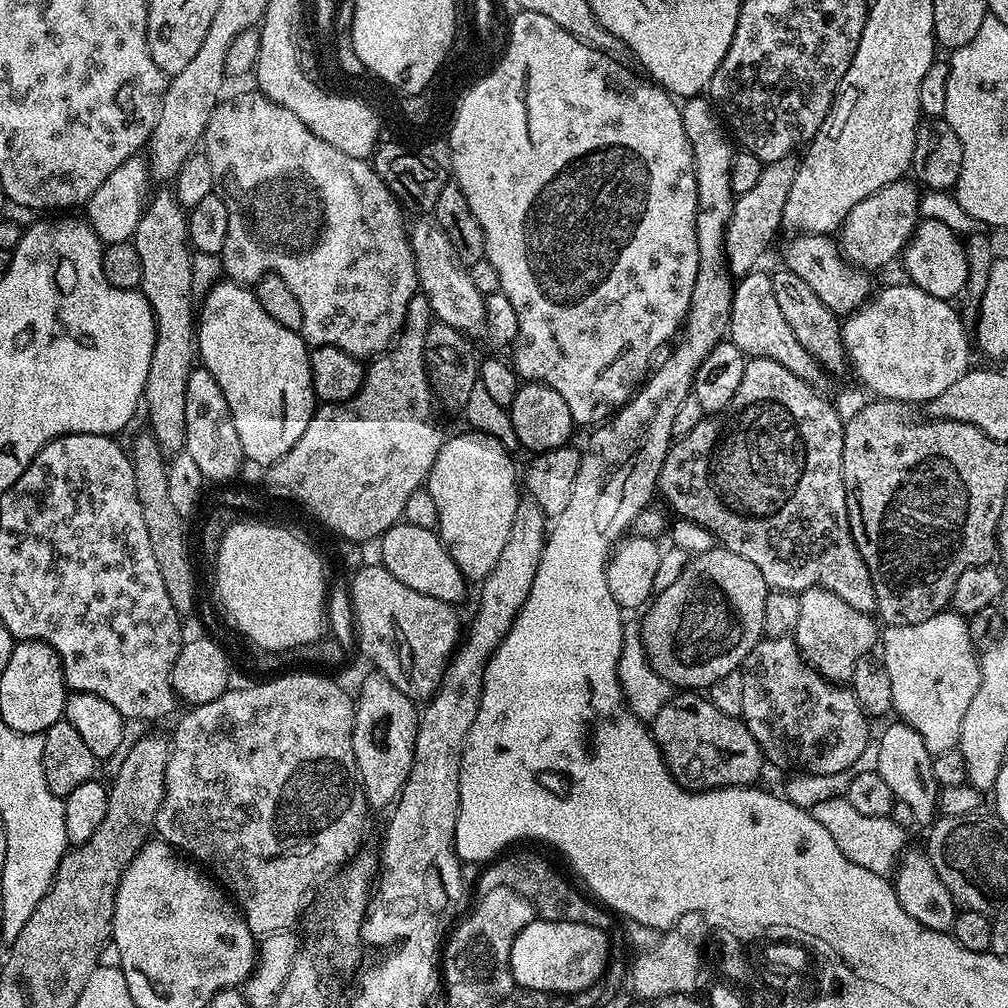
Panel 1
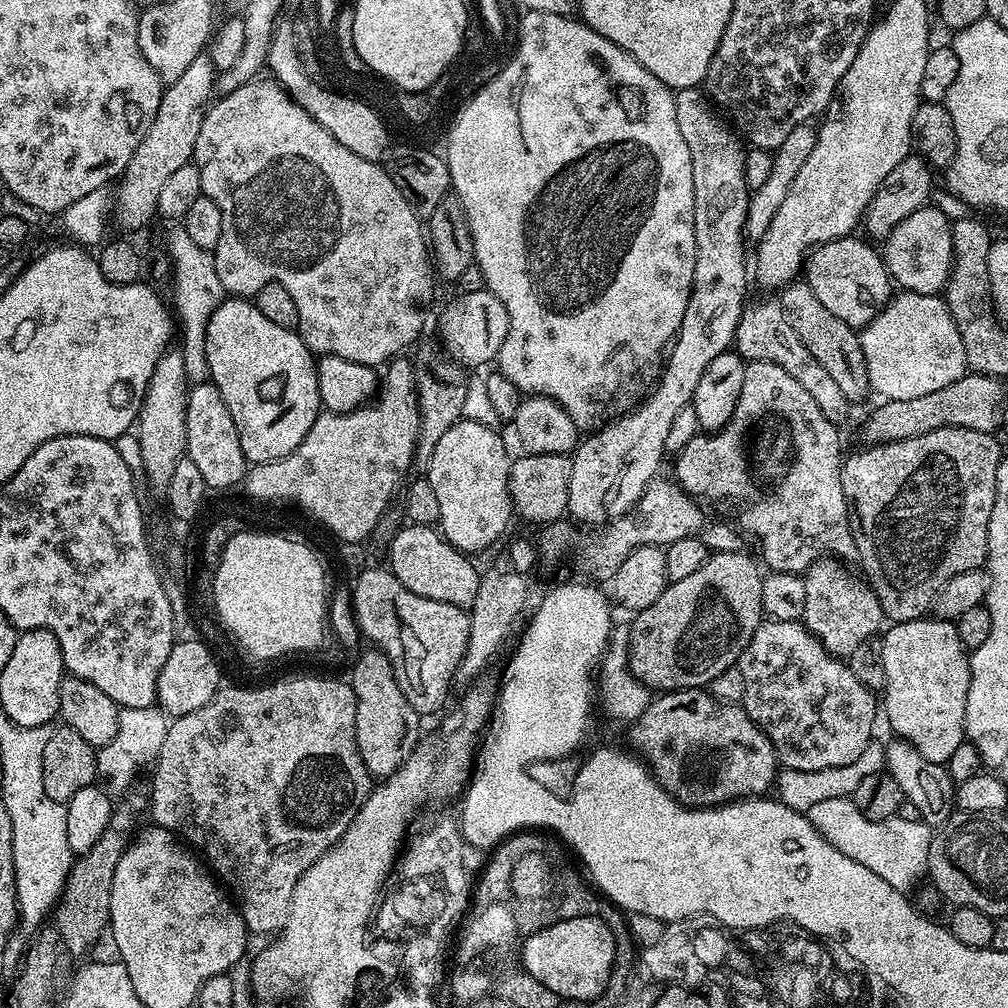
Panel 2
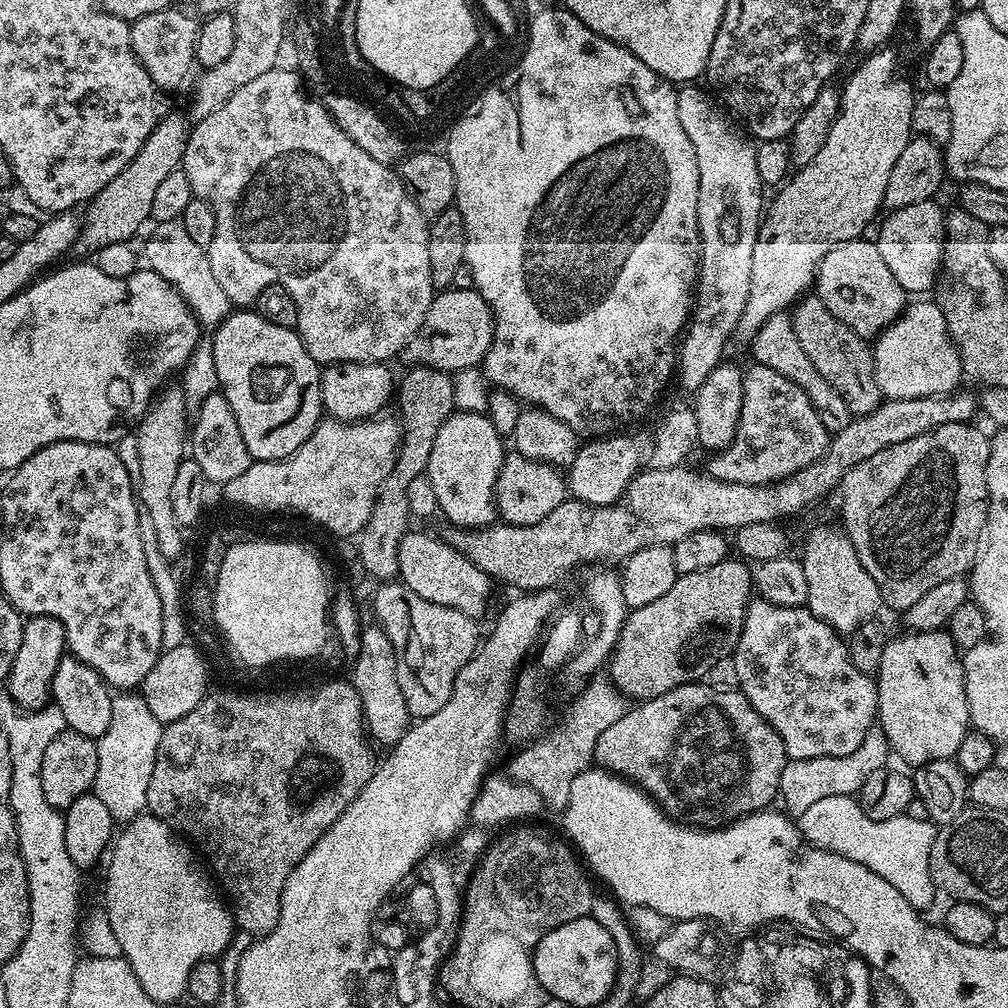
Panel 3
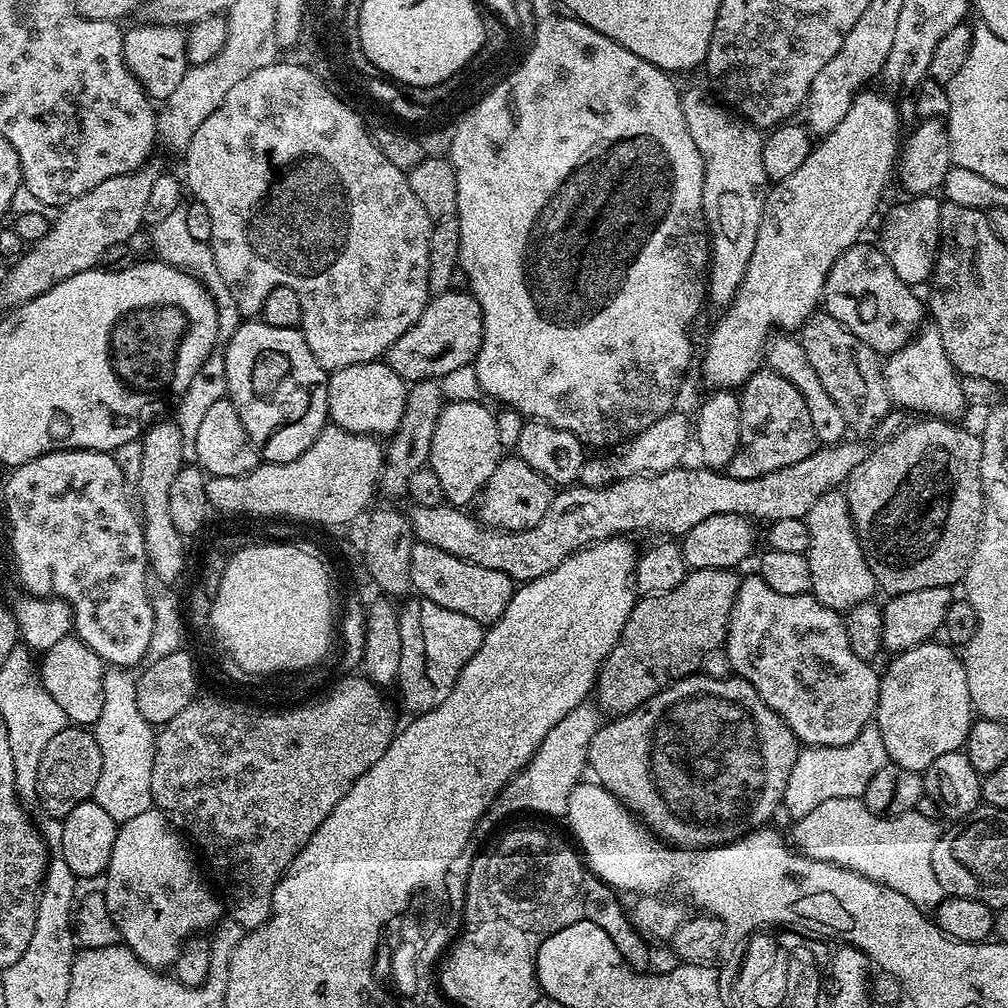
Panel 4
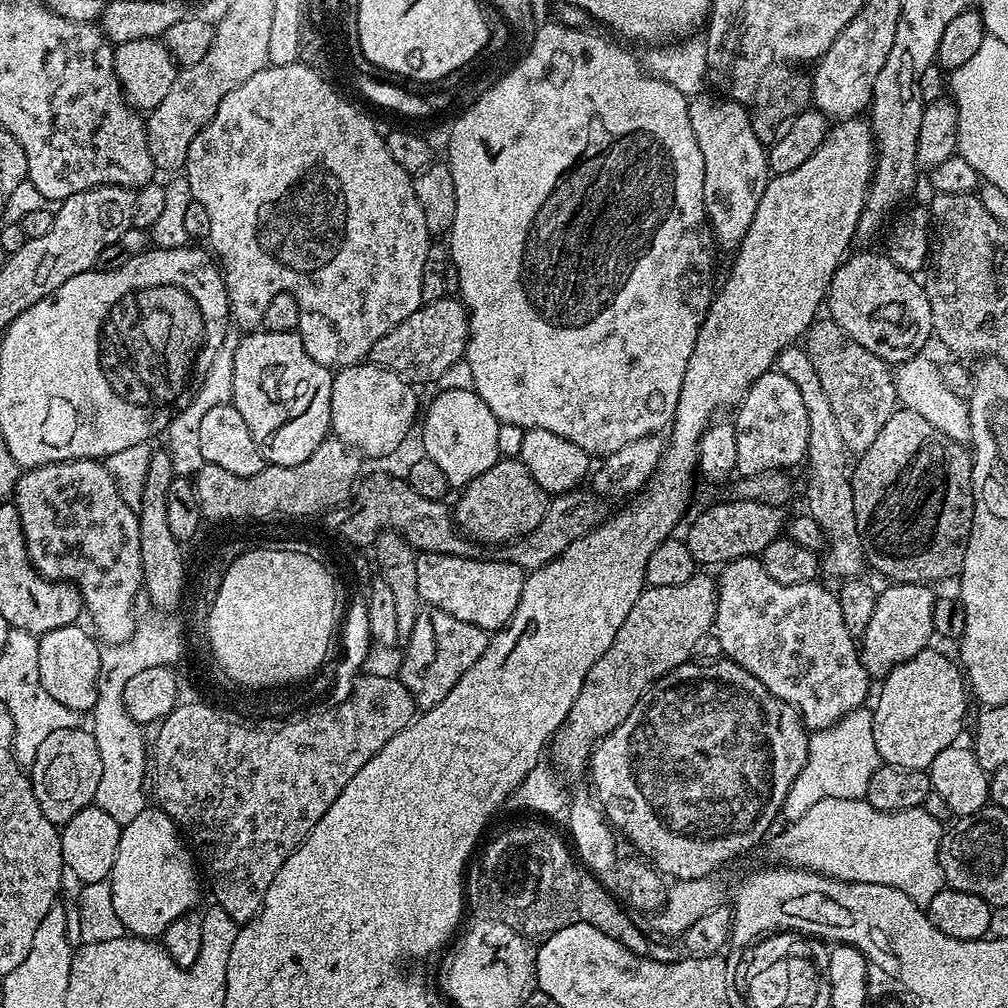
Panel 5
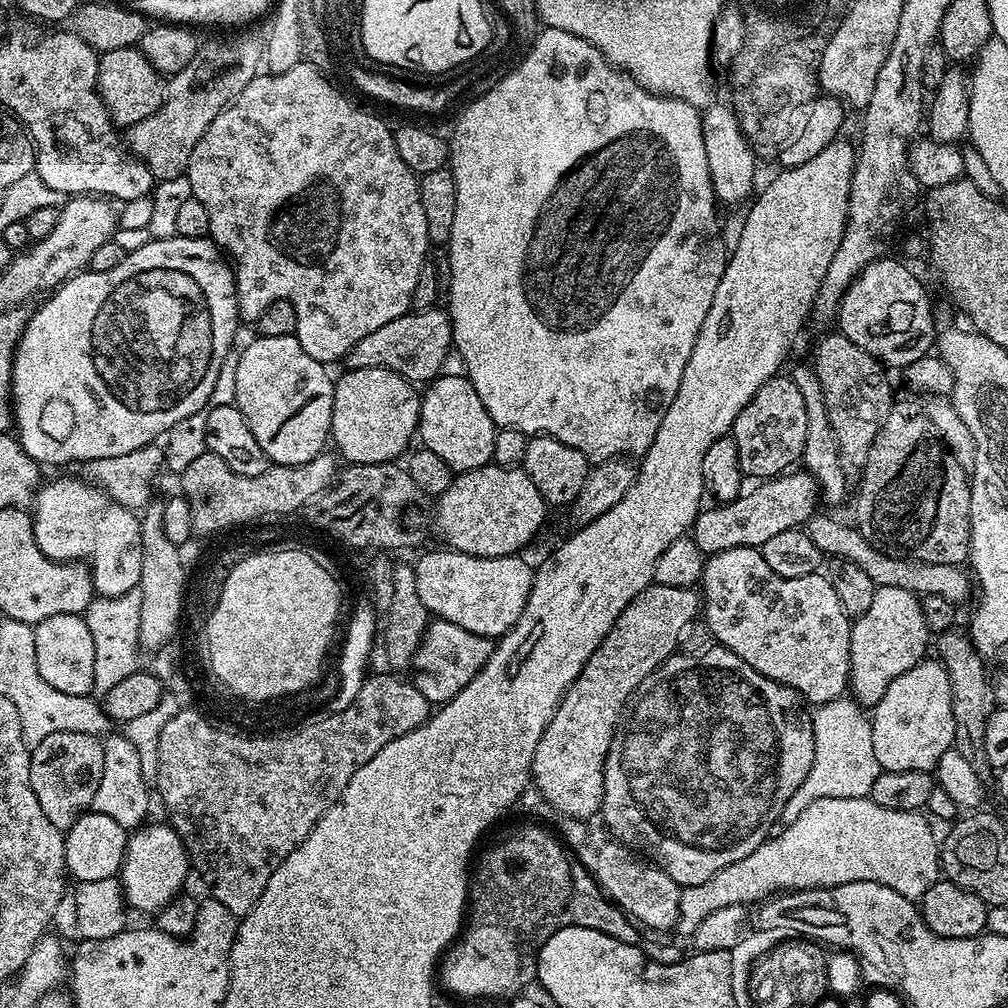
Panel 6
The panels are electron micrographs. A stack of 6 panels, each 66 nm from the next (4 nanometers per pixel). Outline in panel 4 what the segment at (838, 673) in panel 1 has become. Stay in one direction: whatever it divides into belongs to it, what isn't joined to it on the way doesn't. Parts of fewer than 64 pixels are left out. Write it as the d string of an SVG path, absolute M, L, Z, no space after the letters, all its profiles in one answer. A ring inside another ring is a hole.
M840 490L822 494L822 498L810 506L806 523L810 530L810 546L806 555L810 562L811 595L822 602L822 606L841 614L847 613L849 608L869 603L875 597L872 595L878 592L876 579L874 574L870 574L870 566L866 566L860 539L856 537L856 528L852 524L847 495Z

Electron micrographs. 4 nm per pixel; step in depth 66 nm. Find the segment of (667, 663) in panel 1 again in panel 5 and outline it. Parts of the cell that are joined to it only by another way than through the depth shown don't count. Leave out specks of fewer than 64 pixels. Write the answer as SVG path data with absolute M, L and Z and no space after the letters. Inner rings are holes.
M697 574L682 582L682 586L645 587L638 602L630 606L626 622L622 622L618 634L614 634L610 650L606 650L606 654L602 654L602 658L590 666L590 674L586 674L586 682L582 682L582 690L578 690L578 698L574 698L574 706L570 706L567 720L561 728L556 729L556 735L550 741L551 747L556 747L557 762L566 771L580 772L583 768L585 771L592 758L592 749L622 723L630 710L634 710L640 695L660 677L693 659L694 653L701 647L700 639L713 631L716 622L716 586L717 581L713 577L711 580L708 576Z

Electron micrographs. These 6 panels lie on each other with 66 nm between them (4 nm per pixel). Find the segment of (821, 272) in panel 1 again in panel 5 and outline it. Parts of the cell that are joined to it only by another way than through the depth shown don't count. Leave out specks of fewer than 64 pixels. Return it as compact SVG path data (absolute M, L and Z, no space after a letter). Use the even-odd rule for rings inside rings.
M883 251L855 252L832 275L826 297L827 315L858 346L866 346L870 354L882 358L889 366L913 360L925 351L928 339L931 341L934 336L923 283L913 273L899 268Z

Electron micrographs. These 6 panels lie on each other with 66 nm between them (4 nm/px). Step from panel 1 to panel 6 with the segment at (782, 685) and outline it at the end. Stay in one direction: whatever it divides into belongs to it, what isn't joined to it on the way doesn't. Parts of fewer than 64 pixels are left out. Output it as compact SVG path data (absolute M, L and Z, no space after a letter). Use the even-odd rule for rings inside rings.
M738 547L711 553L704 561L702 577L702 619L710 626L711 639L729 648L742 662L750 662L758 674L794 689L809 705L819 706L839 700L849 691L850 634L853 621L838 602L838 590L820 572L786 578L770 570L759 548Z

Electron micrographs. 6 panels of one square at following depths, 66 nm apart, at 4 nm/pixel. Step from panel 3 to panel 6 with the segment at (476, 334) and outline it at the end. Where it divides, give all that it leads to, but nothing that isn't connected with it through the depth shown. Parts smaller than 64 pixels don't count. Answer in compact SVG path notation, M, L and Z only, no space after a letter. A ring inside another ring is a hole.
M433 306L421 312L409 310L402 318L394 318L394 322L386 322L386 326L374 330L374 334L366 334L362 342L344 355L342 364L348 370L385 368L409 382L431 382L440 375L442 362L453 348L452 320L443 307Z

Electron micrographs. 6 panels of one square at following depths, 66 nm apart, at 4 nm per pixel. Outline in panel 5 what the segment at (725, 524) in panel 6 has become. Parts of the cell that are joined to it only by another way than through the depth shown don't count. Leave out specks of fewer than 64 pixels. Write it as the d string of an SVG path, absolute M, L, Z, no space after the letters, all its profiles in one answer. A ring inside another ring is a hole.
M731 498L725 504L716 504L696 516L696 521L688 528L686 543L697 565L716 564L723 566L731 560L759 557L781 535L786 524L786 516L775 504L763 504L760 500Z

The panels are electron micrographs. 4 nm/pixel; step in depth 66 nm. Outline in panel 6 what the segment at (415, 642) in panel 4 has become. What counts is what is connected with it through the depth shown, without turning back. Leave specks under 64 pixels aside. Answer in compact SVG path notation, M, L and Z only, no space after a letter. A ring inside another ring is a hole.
M433 619L428 629L424 631L424 640L412 659L411 683L415 684L418 690L422 690L429 705L446 704L479 674L482 666L486 666L493 647L494 640L491 636L470 634L470 630L462 630L462 626L454 626L454 622Z

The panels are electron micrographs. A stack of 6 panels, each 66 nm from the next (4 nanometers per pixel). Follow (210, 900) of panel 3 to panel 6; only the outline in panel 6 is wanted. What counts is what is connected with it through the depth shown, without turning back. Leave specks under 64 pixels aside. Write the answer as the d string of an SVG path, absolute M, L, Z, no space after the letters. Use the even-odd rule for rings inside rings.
M167 822L145 823L128 837L128 849L124 855L124 865L120 867L119 881L123 888L124 903L129 909L155 914L161 912L171 900L181 895L184 883L190 873L188 851L180 841L180 836Z

